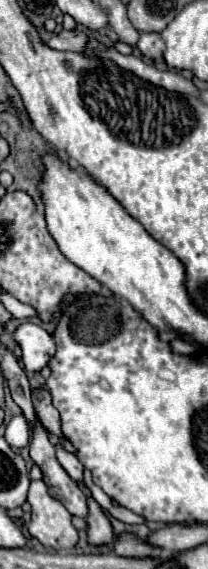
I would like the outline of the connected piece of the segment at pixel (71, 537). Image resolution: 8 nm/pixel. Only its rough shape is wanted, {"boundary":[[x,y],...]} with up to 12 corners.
{"boundary":[[42,479],[30,483],[28,525],[46,549],[76,547],[72,515],[48,495]]}

